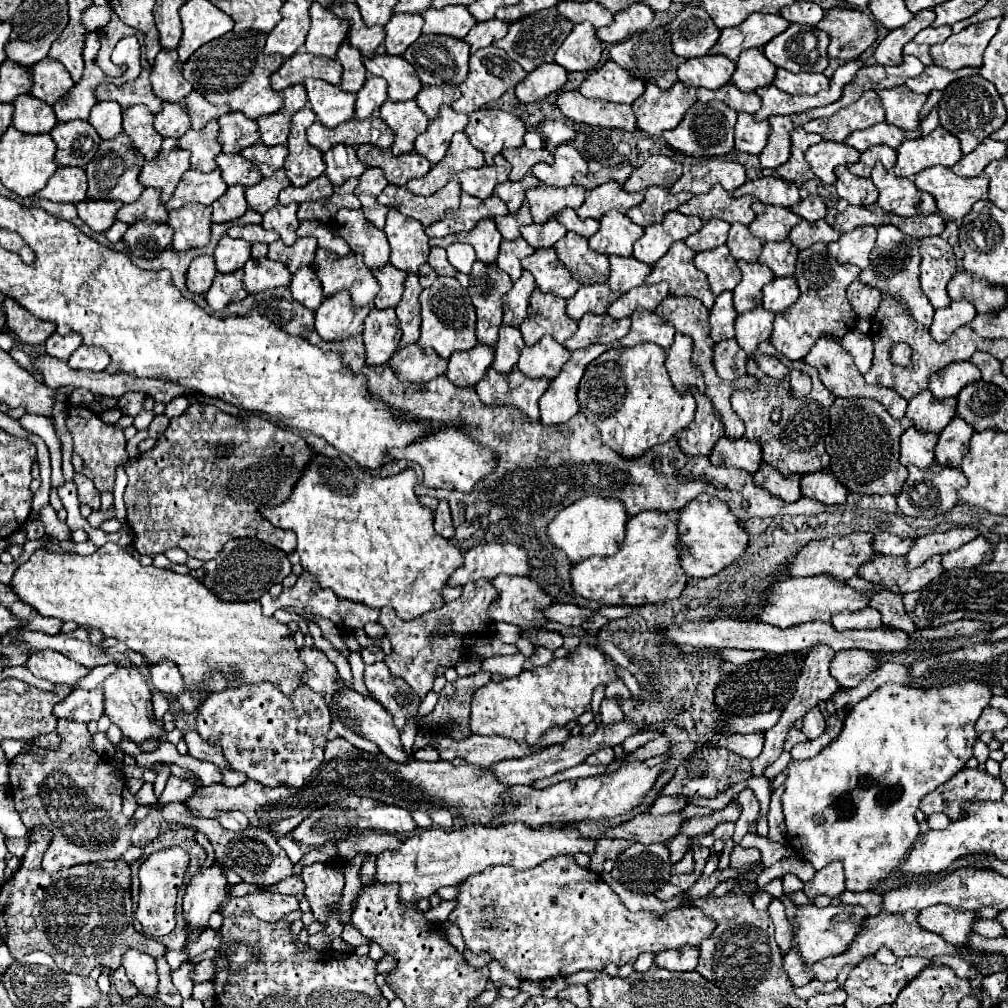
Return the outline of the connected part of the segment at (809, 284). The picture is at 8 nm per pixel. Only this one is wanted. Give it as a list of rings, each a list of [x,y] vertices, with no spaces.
[[[814,244],[806,250],[800,250],[794,274],[800,288],[800,298],[788,310],[776,314],[774,332],[770,338],[774,348],[790,360],[802,360],[820,336],[832,334],[836,338],[842,338],[850,330],[854,330],[856,314],[846,300],[846,288],[854,280],[858,280],[858,274],[860,270],[856,266],[836,264],[836,260],[828,254],[826,244]]]

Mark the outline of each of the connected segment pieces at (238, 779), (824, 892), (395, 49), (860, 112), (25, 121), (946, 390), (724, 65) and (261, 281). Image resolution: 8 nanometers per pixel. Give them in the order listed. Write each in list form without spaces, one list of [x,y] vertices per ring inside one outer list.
[[[221,769],[223,775],[223,784],[226,786],[238,786],[248,780],[245,774],[233,770]]]
[[[832,862],[830,866],[816,872],[816,876],[804,884],[802,892],[814,900],[816,896],[836,898],[844,890],[844,870],[840,862]]]
[[[394,14],[384,26],[386,52],[400,56],[422,34],[422,24],[424,20],[420,14]]]
[[[868,90],[858,102],[836,112],[832,118],[818,118],[808,122],[804,128],[808,132],[820,134],[824,140],[844,142],[852,132],[874,126],[884,120],[884,108],[874,90]]]
[[[24,94],[14,100],[12,124],[24,134],[46,134],[56,124],[56,116],[52,106]]]
[[[952,362],[930,378],[930,392],[938,398],[950,398],[958,396],[966,384],[978,380],[980,370],[976,370],[972,362]]]
[[[702,56],[680,64],[678,80],[688,88],[708,88],[716,90],[730,82],[734,72],[734,62],[726,56]]]
[[[250,258],[244,264],[242,284],[248,294],[258,294],[264,290],[280,288],[280,286],[290,286],[290,280],[292,280],[290,270],[280,262],[272,262],[268,258],[260,258],[260,260]]]

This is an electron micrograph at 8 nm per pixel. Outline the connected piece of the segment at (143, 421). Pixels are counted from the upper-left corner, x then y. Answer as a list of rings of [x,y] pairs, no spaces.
[[[142,409],[137,416],[134,417],[133,425],[137,430],[147,429],[152,422],[155,414],[153,411]]]

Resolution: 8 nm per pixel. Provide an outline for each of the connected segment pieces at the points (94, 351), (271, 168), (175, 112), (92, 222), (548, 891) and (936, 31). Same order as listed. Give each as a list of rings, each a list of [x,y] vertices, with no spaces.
[[[80,346],[70,358],[68,358],[68,366],[76,368],[76,370],[104,370],[110,364],[110,356],[104,352],[104,348],[100,346]]]
[[[254,144],[254,146],[246,148],[246,150],[242,150],[240,154],[242,154],[246,160],[250,160],[252,164],[256,164],[256,166],[260,168],[262,176],[268,178],[268,176],[272,176],[276,170],[282,168],[282,162],[284,162],[288,150],[286,150],[286,146],[272,146],[272,148],[268,148],[268,146],[264,146],[264,144]]]
[[[164,102],[162,112],[158,112],[154,118],[154,128],[160,136],[180,138],[186,134],[186,130],[190,130],[190,118],[180,104]]]
[[[82,200],[76,204],[78,216],[94,230],[106,232],[116,222],[116,212],[122,204],[108,200]]]
[[[552,856],[548,858],[544,864],[538,864],[536,868],[530,868],[530,870],[514,870],[510,866],[494,866],[494,868],[488,868],[486,872],[480,872],[476,876],[470,876],[468,880],[464,880],[464,884],[458,886],[458,898],[456,898],[456,906],[454,910],[450,912],[448,916],[448,922],[458,926],[462,930],[462,936],[464,936],[464,942],[468,946],[470,952],[474,954],[482,954],[482,952],[488,952],[492,956],[492,960],[496,960],[498,964],[502,964],[508,972],[512,972],[516,978],[522,978],[522,980],[530,980],[530,982],[542,982],[546,978],[556,978],[556,976],[568,976],[568,974],[574,974],[580,972],[580,970],[604,970],[610,962],[622,966],[626,962],[634,964],[636,958],[642,954],[642,952],[662,952],[662,950],[668,950],[668,948],[682,948],[686,944],[692,944],[692,946],[698,946],[702,938],[710,936],[712,930],[714,930],[714,922],[712,918],[704,916],[700,908],[694,908],[694,906],[688,906],[688,908],[676,908],[664,916],[656,916],[656,914],[650,914],[650,912],[630,912],[620,896],[592,870],[586,870],[586,868],[580,868],[574,860],[574,856]]]
[[[928,26],[926,30],[922,30],[922,32],[918,32],[918,34],[916,34],[914,42],[932,46],[932,44],[936,44],[936,42],[944,42],[950,34],[952,34],[950,26]]]

